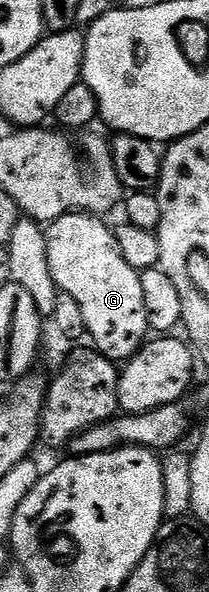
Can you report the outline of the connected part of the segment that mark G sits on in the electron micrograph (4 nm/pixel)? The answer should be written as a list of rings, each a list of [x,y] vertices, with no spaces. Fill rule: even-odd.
[[[73,211],[53,220],[46,228],[47,248],[49,249],[49,273],[53,273],[53,281],[60,291],[69,293],[77,305],[81,305],[81,314],[85,316],[87,335],[92,339],[94,350],[101,352],[107,359],[126,361],[135,356],[143,348],[149,335],[147,314],[145,313],[145,297],[141,294],[139,272],[134,271],[121,257],[121,249],[115,240],[115,232],[103,224],[98,215],[89,215],[86,211]]]

